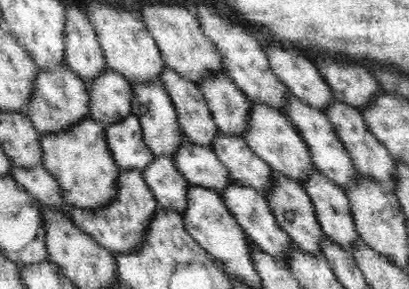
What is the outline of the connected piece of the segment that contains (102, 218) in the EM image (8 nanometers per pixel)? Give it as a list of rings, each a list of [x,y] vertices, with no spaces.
[[[121,169],[116,180],[118,189],[110,205],[103,209],[82,209],[73,207],[70,219],[74,225],[88,234],[100,246],[113,253],[131,253],[142,244],[146,228],[152,221],[156,203],[152,190],[147,186],[142,172],[137,169]]]

